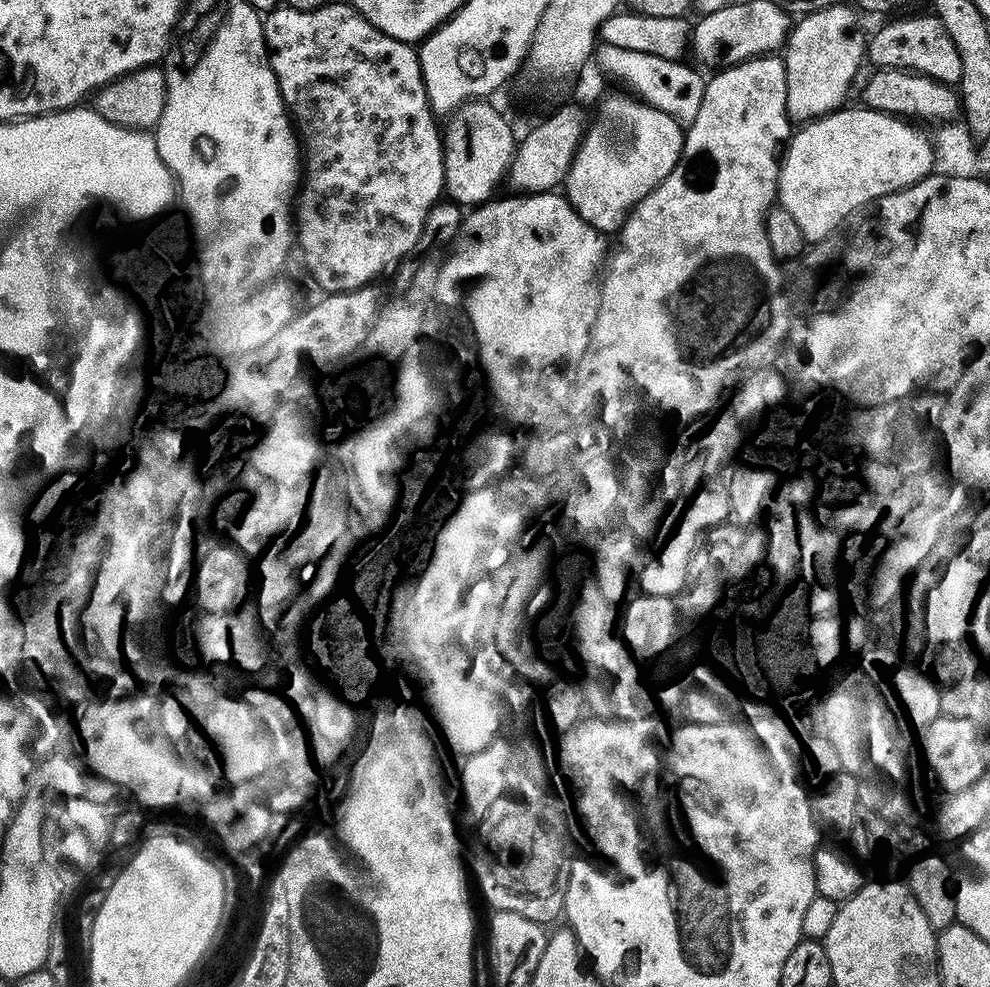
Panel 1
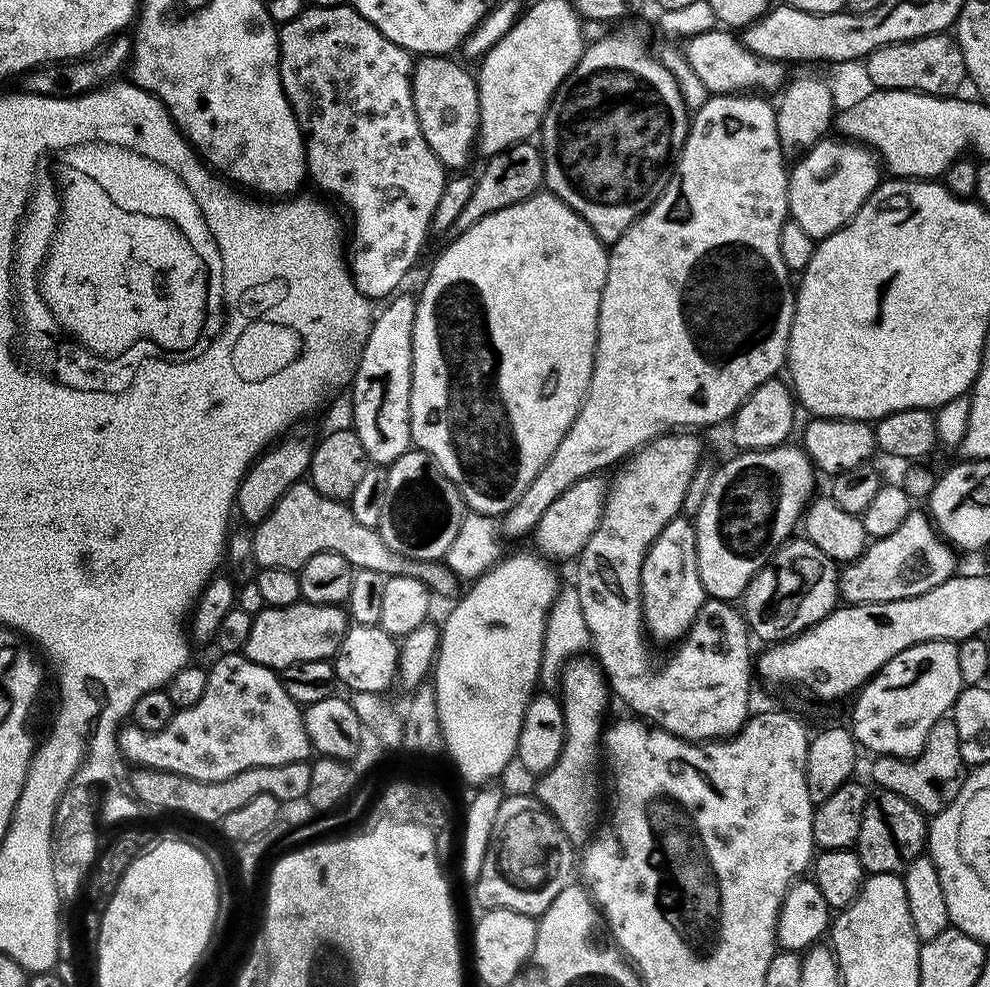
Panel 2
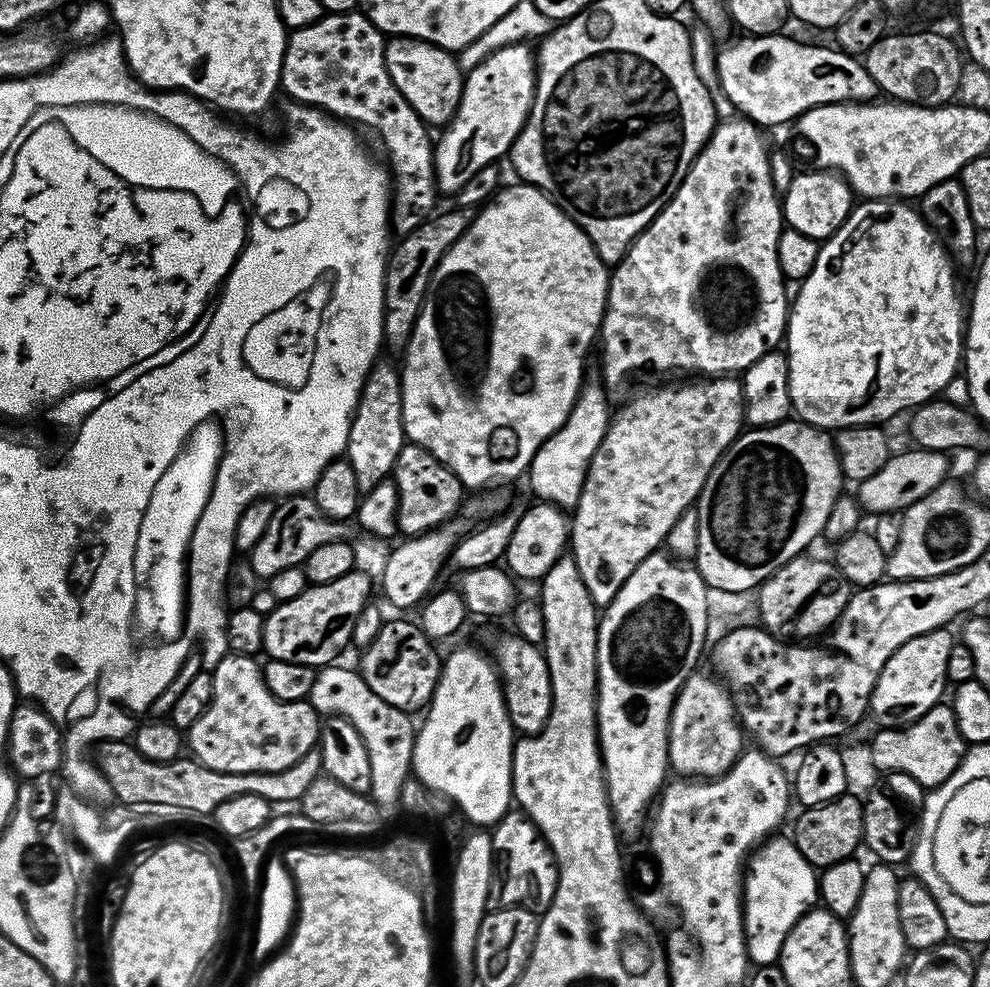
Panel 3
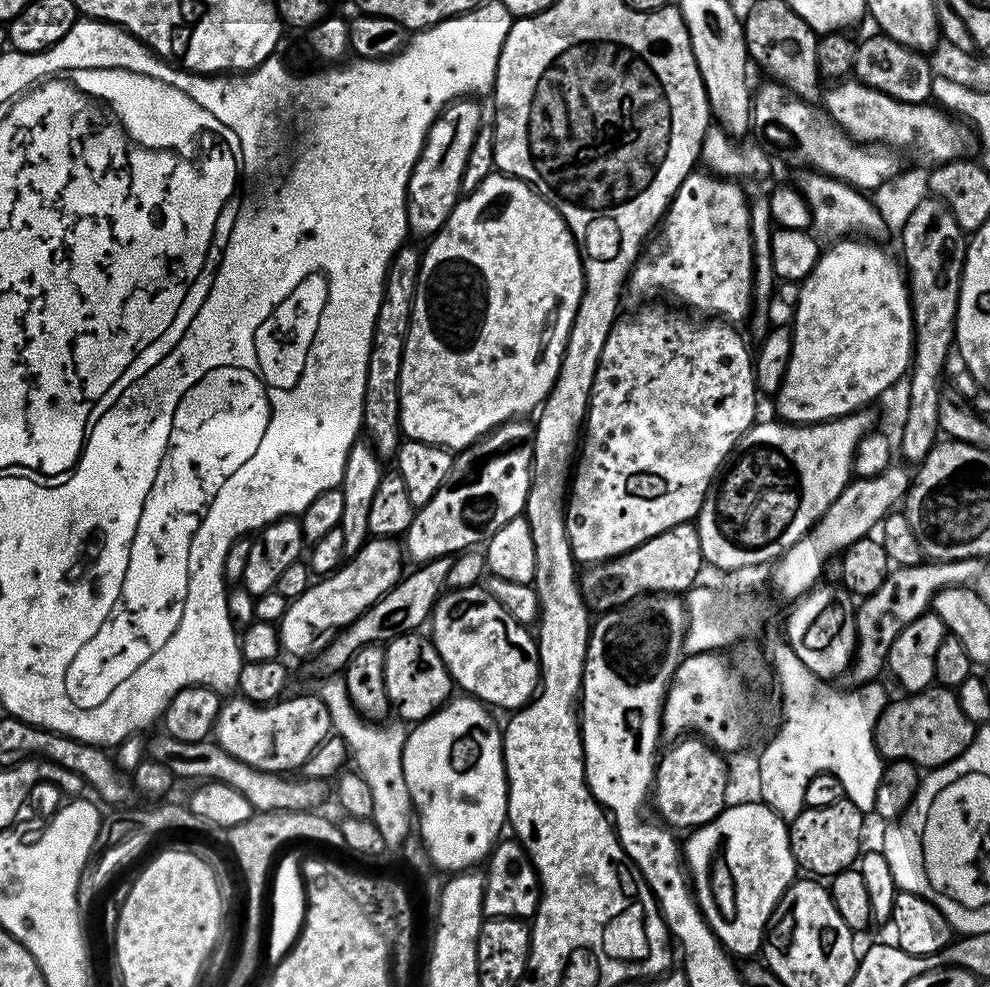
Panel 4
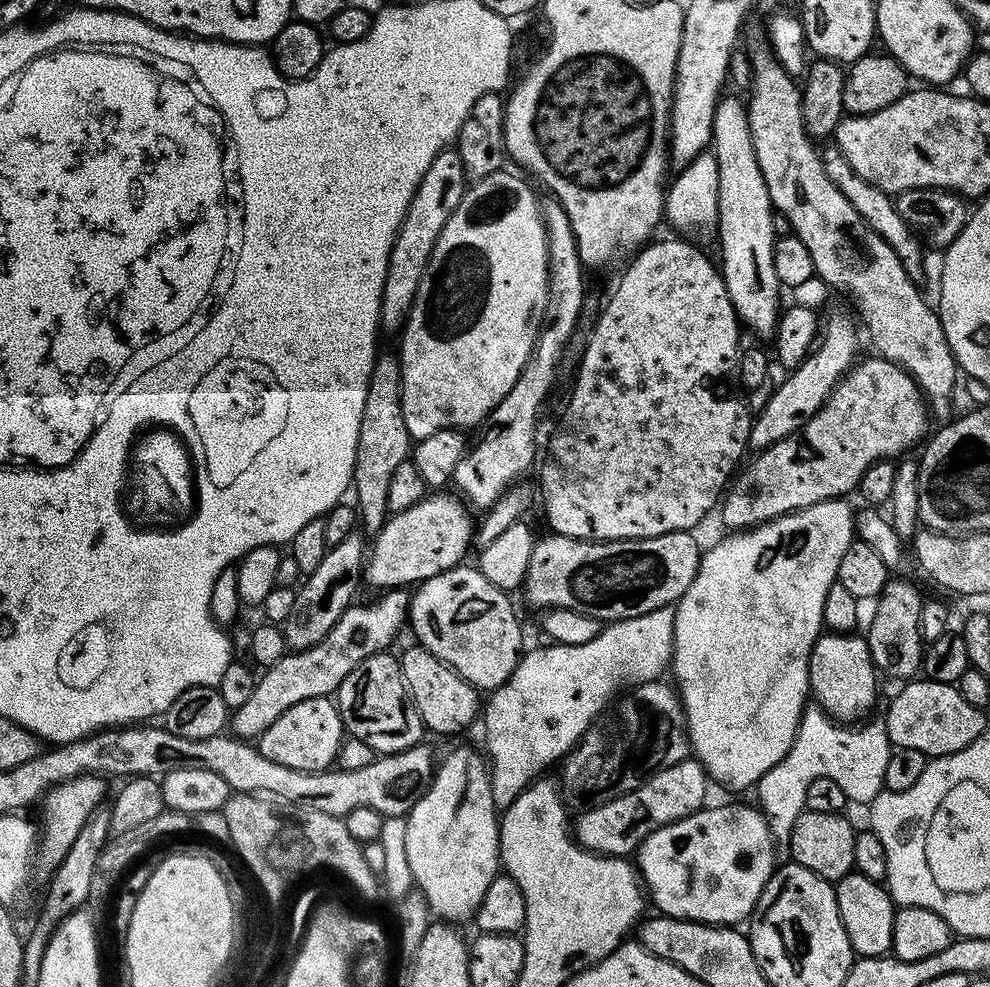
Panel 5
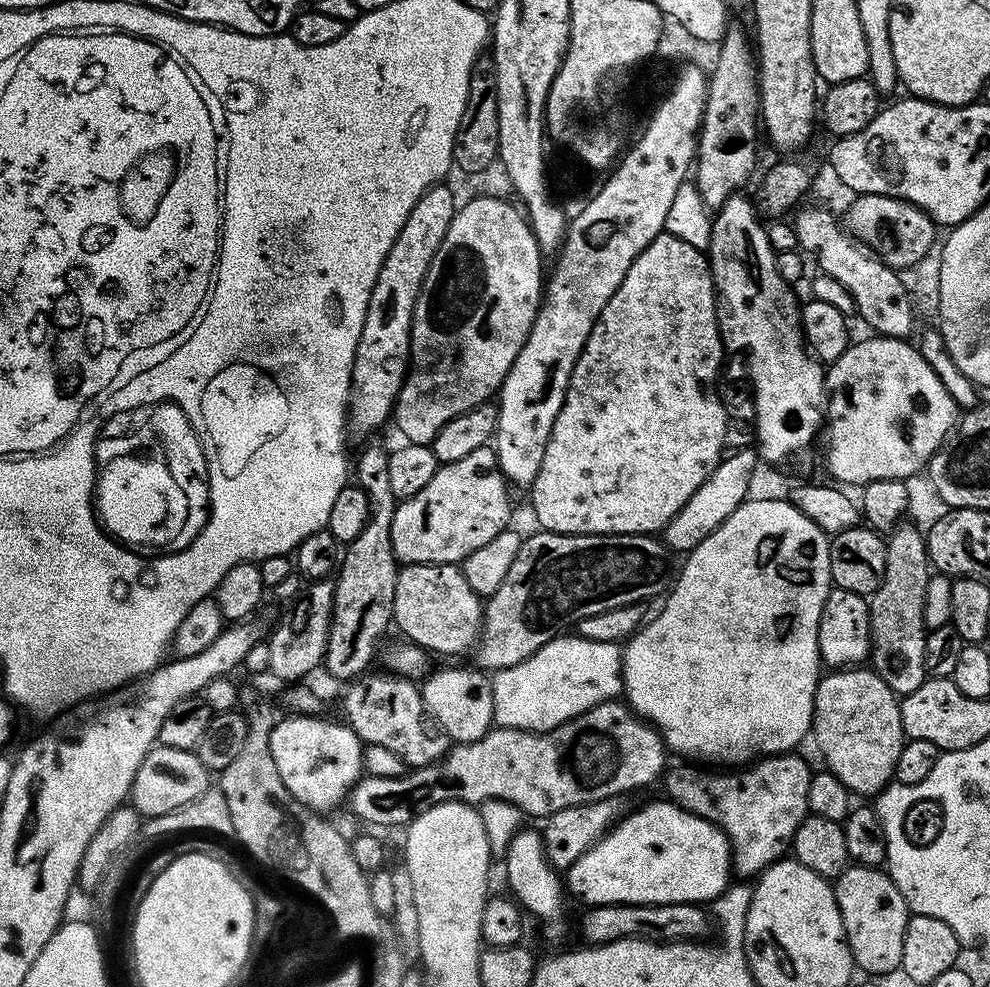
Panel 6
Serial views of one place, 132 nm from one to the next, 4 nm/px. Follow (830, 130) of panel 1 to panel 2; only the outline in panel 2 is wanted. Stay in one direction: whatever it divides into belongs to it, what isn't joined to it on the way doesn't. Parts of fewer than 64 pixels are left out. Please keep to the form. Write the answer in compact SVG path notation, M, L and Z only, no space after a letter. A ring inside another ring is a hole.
M848 138L832 139L819 140L812 149L799 157L791 165L788 178L788 211L791 219L796 220L798 226L802 226L802 230L806 230L806 234L810 234L817 242L823 240L831 232L844 227L851 220L852 215L871 198L876 187L882 183L882 175L880 176L882 164L872 148Z

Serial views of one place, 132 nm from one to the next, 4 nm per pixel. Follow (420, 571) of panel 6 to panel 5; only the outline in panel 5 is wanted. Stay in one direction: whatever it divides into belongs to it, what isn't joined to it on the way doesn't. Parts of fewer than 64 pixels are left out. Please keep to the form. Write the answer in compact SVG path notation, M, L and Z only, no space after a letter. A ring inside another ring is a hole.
M457 566L439 572L434 578L419 585L420 596L413 595L410 600L410 624L416 631L421 645L433 652L439 660L452 667L463 680L468 681L477 690L495 690L510 678L510 674L520 661L524 644L524 632L520 629L520 620L512 609L512 600L507 591L493 588L485 580L479 567L464 568Z

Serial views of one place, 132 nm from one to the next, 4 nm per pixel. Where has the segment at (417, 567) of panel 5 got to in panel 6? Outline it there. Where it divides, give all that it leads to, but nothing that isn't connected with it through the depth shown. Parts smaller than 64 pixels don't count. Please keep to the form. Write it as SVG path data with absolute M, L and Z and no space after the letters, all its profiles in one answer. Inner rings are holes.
M491 447L474 450L449 464L441 463L434 478L430 478L418 494L397 503L396 513L392 515L392 545L397 561L459 565L471 552L478 550L478 546L486 546L490 538L511 525L508 523L512 520L512 504L508 501L504 484L506 477L498 467L495 451Z

